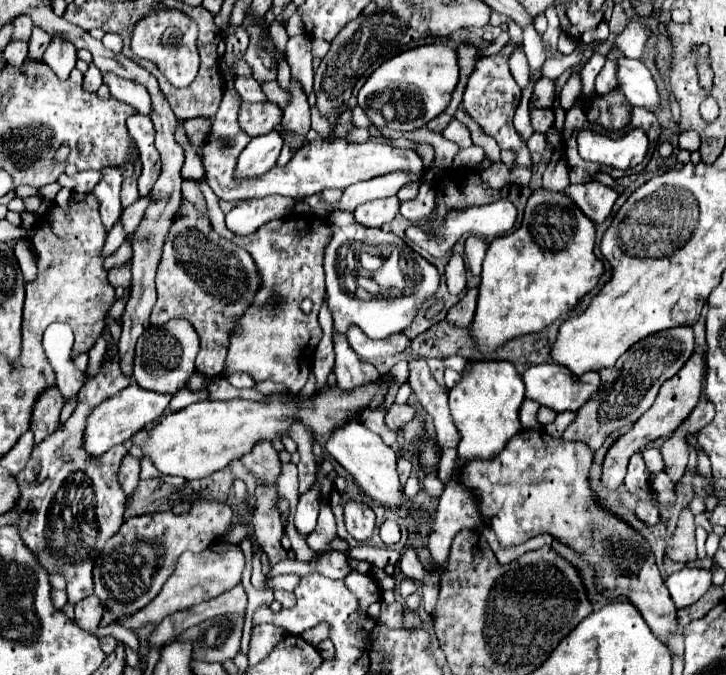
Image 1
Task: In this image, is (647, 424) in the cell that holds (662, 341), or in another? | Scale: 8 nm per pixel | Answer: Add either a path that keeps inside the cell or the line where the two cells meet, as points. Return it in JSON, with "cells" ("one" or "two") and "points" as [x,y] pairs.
{"cells":"two","points":[[633,424],[654,404],[663,382],[677,374],[696,349]]}

